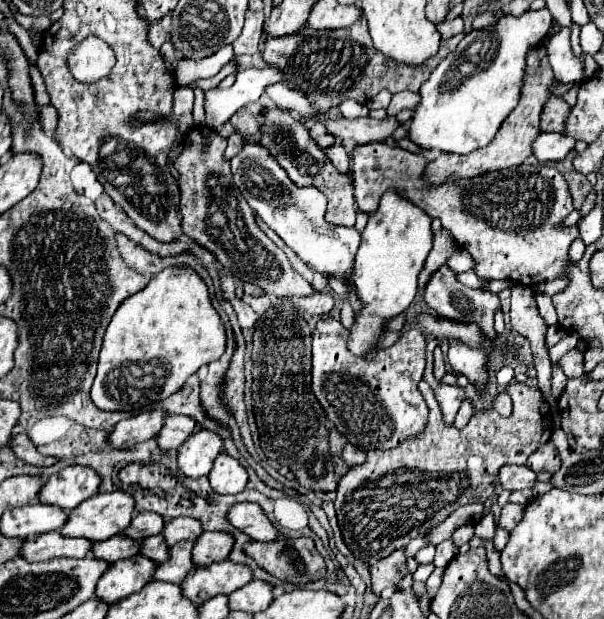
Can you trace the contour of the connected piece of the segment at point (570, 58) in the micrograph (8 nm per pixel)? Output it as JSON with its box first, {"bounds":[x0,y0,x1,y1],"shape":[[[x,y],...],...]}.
{"bounds":[542,27,584,85],"shape":[[[564,27],[558,35],[548,37],[542,41],[546,47],[554,77],[566,85],[576,85],[582,83],[584,77],[584,59],[574,57],[570,49],[570,31]]]}

